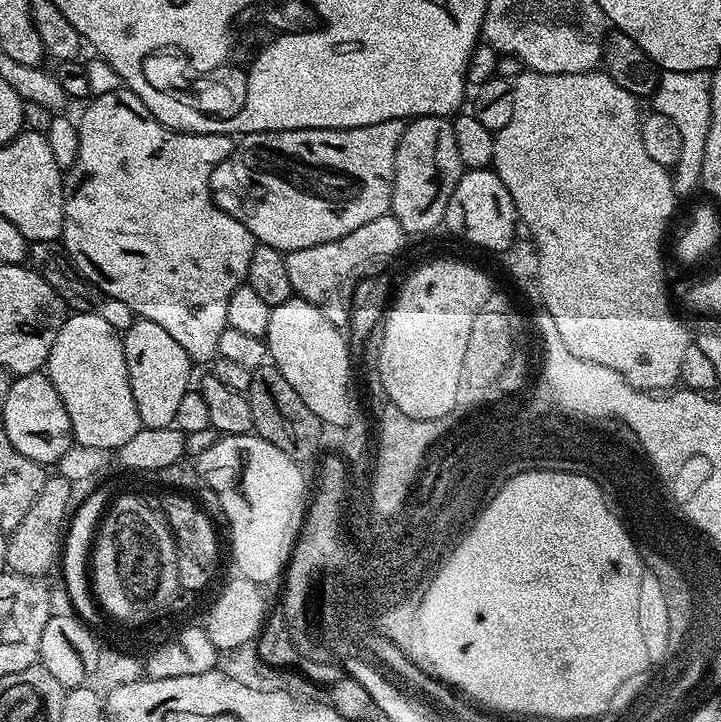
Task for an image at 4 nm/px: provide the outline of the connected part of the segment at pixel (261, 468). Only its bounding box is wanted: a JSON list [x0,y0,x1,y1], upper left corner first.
[198,436,304,586]

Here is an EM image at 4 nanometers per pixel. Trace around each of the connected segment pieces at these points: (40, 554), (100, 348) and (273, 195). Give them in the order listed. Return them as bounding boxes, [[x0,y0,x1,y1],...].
[[6,474,74,578],[46,311,142,450],[212,120,404,254]]

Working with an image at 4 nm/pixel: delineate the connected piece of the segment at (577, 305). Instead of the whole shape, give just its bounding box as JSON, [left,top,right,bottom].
[491,70,690,394]

